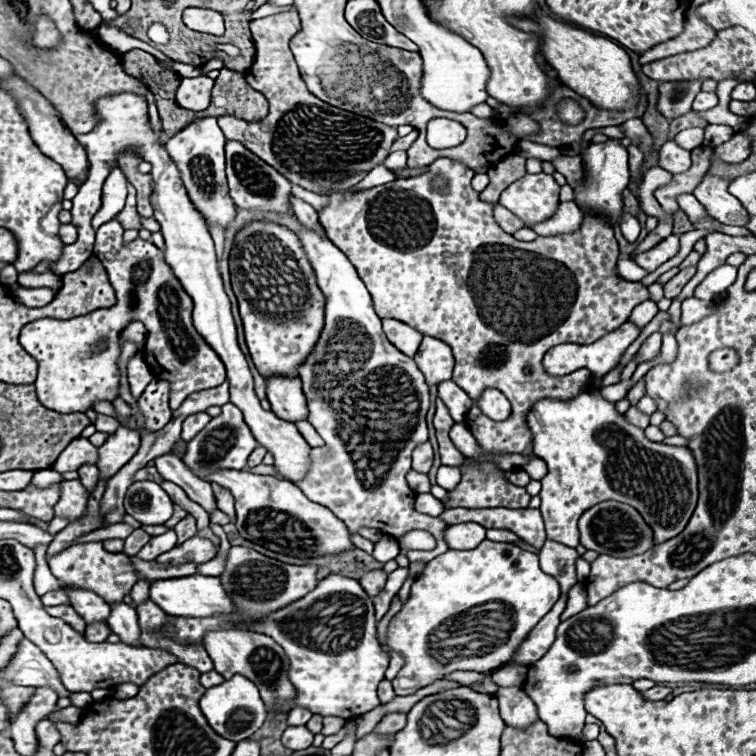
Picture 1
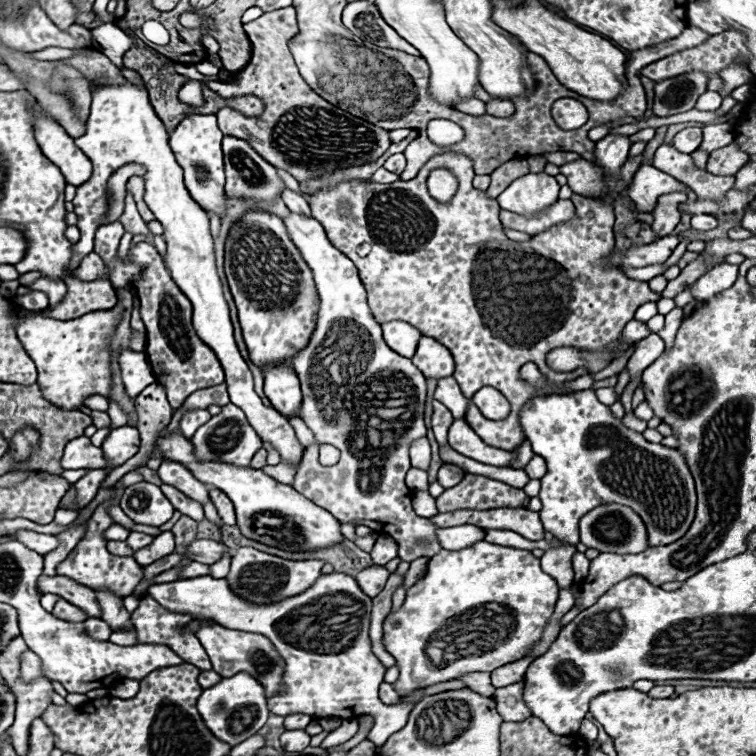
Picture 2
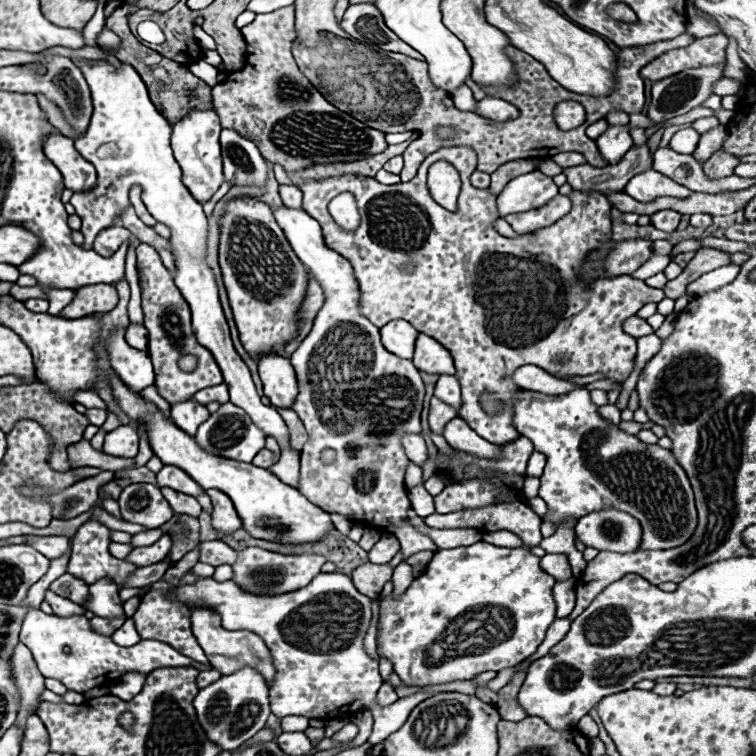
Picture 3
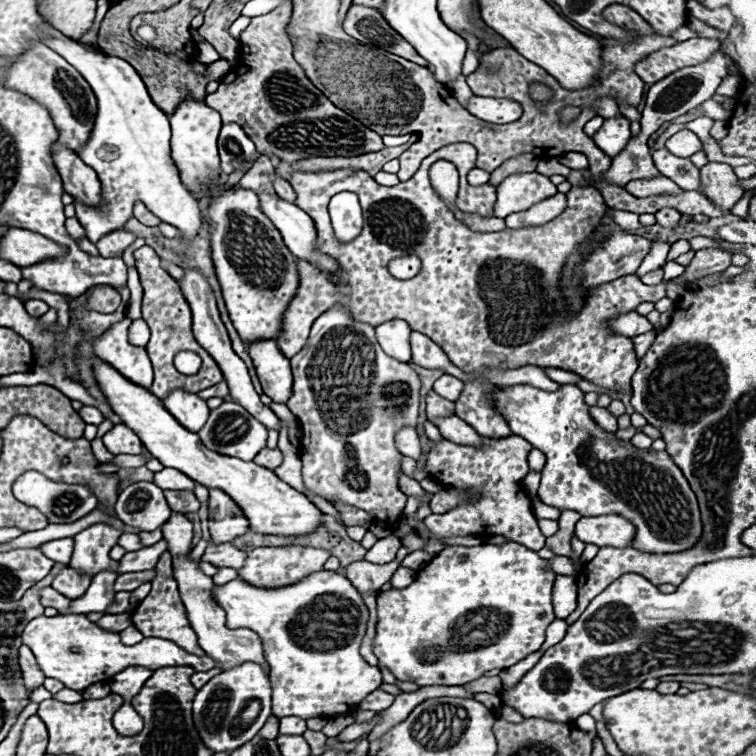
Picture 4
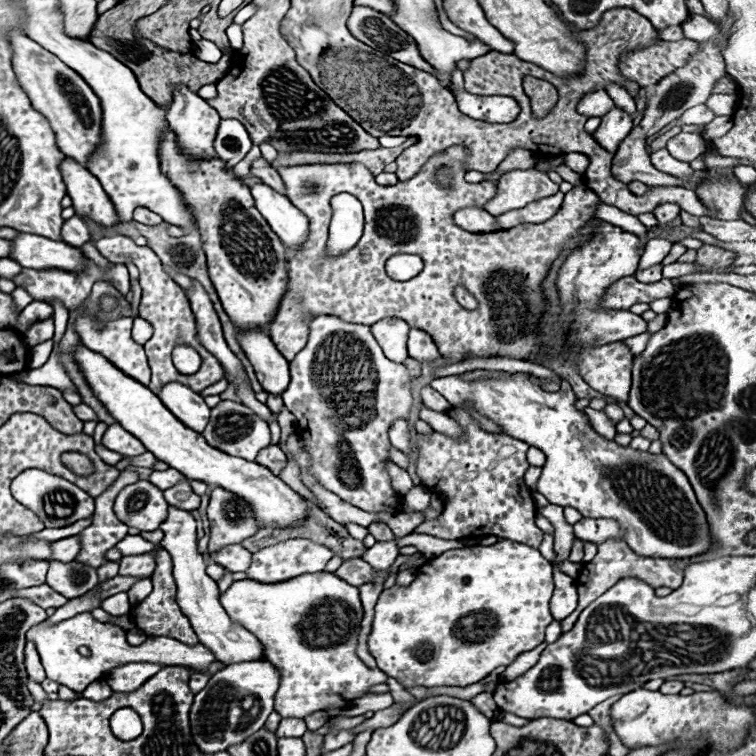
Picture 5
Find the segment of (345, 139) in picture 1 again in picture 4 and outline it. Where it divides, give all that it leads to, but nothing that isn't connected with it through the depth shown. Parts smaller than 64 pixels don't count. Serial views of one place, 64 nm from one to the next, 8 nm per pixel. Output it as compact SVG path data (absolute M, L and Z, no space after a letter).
M286 2L264 16L252 18L250 26L242 32L242 52L248 52L244 64L234 72L234 80L222 78L216 94L206 96L206 104L220 112L222 122L236 122L252 138L260 154L274 154L276 158L294 164L300 158L310 156L360 156L368 150L382 150L382 136L360 124L350 114L336 108L320 90L316 96L316 86L306 78L304 70L292 58L292 42L286 34L286 26L292 16L292 4Z

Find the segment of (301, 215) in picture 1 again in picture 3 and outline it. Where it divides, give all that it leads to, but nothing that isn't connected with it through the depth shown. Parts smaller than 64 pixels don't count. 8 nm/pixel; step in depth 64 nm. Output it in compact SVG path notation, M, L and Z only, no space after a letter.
M280 184L280 196L282 196L284 206L298 208L298 210L302 208L302 192L296 186L284 186L284 184Z

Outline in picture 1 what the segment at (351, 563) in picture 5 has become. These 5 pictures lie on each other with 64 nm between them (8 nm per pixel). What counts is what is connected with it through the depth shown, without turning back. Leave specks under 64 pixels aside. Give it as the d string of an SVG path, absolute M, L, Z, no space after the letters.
M372 570L360 578L360 584L370 596L378 596L384 590L386 574L384 574L384 570Z

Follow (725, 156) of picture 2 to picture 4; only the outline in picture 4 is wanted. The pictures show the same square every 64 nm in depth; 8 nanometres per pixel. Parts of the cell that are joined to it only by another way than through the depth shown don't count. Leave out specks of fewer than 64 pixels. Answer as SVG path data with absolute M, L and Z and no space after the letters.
M708 162L702 166L702 192L722 208L730 210L744 194L744 188L736 186L736 174L726 162Z

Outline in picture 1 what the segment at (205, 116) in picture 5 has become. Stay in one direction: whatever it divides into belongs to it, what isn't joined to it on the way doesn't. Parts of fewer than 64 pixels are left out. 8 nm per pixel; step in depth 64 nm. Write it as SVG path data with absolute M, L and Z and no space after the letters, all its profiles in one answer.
M202 118L186 126L182 132L172 136L164 148L170 154L172 162L180 170L180 178L188 192L190 202L200 210L202 218L206 218L206 226L220 226L226 230L236 218L236 206L228 194L228 182L224 172L224 134L218 128L216 118Z

